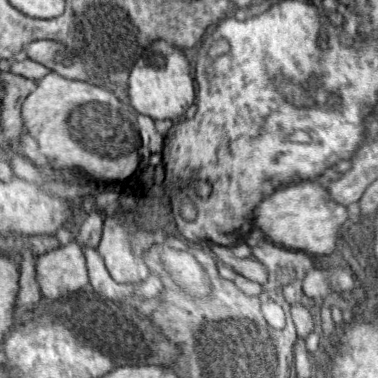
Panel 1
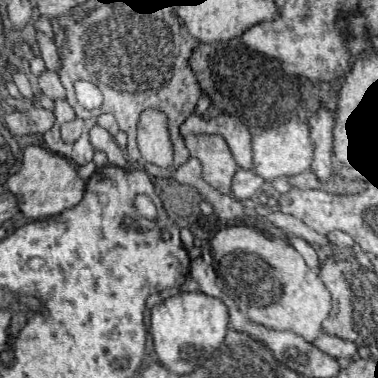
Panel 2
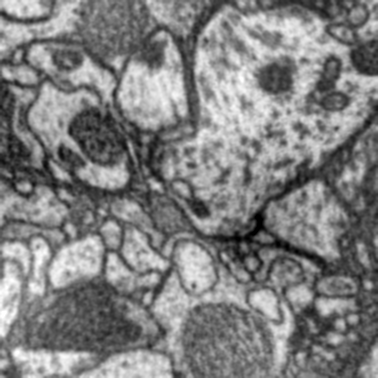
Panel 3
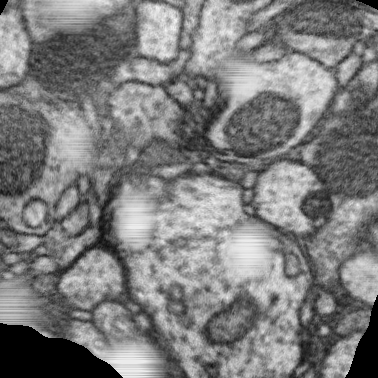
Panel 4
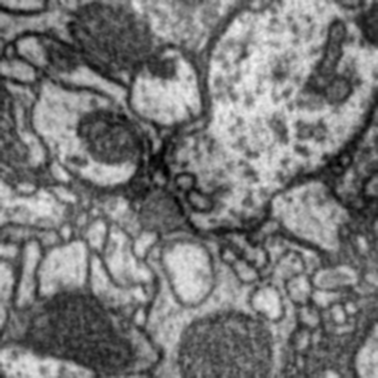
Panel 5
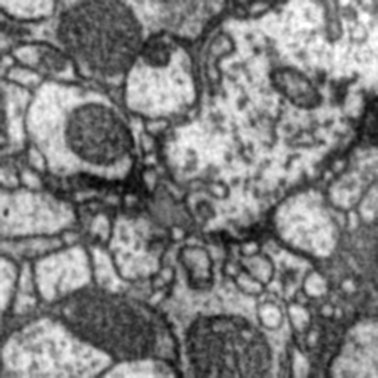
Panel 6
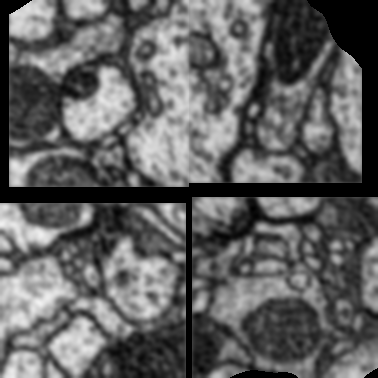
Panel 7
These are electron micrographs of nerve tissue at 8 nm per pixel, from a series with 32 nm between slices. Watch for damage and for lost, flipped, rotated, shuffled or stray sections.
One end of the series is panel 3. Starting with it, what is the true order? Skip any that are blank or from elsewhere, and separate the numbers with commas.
3, 5, 2, 1, 6, 4, 7

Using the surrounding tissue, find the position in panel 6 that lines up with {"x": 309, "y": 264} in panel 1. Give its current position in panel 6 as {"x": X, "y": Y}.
{"x": 313, "y": 267}

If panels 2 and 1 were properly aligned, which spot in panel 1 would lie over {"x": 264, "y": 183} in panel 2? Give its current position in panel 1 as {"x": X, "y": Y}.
{"x": 75, "y": 235}

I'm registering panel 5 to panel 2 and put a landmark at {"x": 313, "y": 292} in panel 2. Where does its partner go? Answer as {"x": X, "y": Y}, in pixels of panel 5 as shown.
{"x": 50, "y": 131}

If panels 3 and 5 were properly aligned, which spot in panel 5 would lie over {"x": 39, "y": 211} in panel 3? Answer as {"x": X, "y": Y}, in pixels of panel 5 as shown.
{"x": 37, "y": 212}

